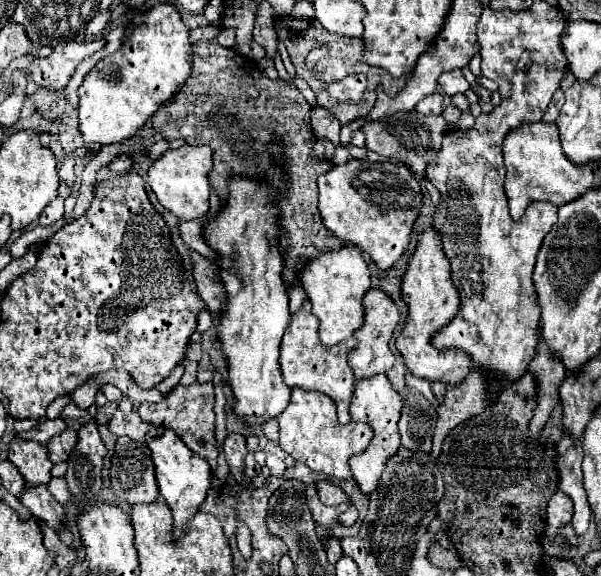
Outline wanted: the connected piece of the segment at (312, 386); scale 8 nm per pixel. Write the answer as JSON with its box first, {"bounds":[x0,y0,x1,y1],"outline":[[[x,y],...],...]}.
{"bounds":[280,300,354,424],"outline":[[[304,300],[302,308],[292,314],[292,322],[284,332],[282,346],[280,346],[280,366],[284,382],[290,388],[302,388],[306,392],[318,390],[326,396],[330,396],[338,406],[338,420],[340,424],[350,422],[350,400],[354,396],[354,372],[350,372],[348,366],[348,352],[350,344],[336,344],[336,346],[324,346],[318,340],[318,318],[310,312],[310,302]]]}

